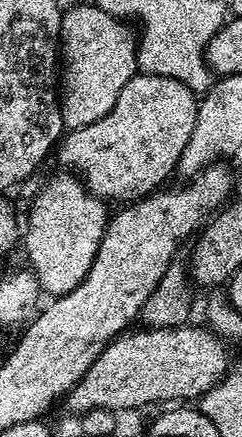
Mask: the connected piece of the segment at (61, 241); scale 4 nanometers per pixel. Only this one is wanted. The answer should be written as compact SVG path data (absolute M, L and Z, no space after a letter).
M59 171L56 177L44 183L31 205L27 221L25 217L25 232L21 237L22 248L27 248L27 265L44 294L63 297L89 275L89 267L93 267L93 259L107 230L109 212L106 208L103 198L89 192L74 172Z

